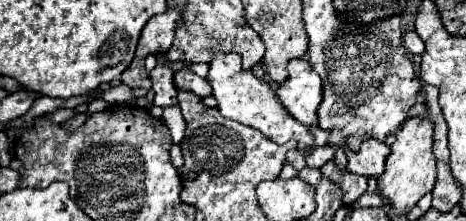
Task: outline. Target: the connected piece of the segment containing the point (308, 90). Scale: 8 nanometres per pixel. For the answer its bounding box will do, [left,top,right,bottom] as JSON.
[276,59,322,125]

